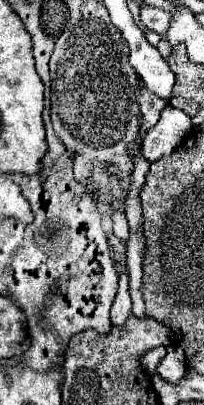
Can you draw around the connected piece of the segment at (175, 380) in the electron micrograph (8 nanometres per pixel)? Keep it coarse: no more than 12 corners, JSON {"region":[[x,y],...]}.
{"region":[[167,346],[159,364],[159,376],[179,384],[185,376],[185,352]]}

